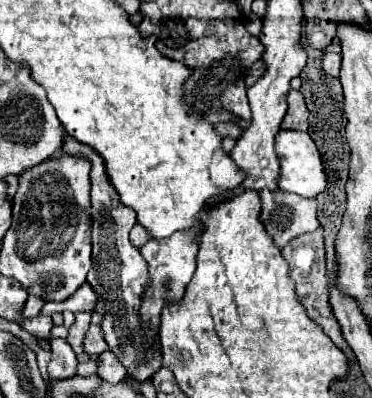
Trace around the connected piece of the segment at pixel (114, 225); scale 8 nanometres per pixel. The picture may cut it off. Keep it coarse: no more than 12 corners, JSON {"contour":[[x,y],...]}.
{"contour":[[65,136],[91,170],[93,266],[87,282],[109,350],[145,382],[161,352],[143,334],[147,262],[129,242],[121,204],[99,154]]}

